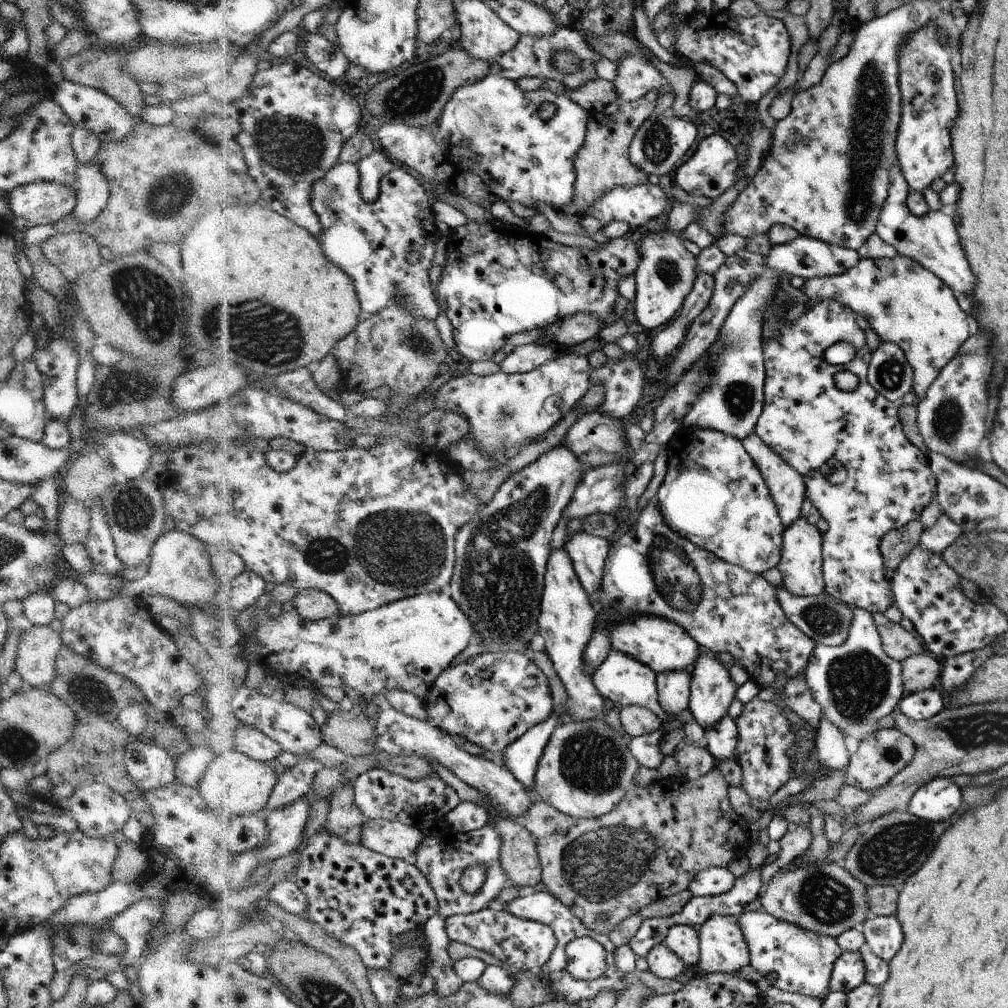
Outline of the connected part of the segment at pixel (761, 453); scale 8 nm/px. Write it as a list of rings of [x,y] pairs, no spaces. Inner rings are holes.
[[[755,432],[742,440],[744,450],[758,466],[766,486],[772,492],[772,500],[778,508],[784,527],[798,521],[800,506],[804,502],[803,475],[791,466],[782,455],[774,450]]]

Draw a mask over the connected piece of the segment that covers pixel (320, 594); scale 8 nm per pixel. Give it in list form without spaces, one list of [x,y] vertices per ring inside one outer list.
[[[303,589],[293,601],[296,610],[304,618],[312,618],[312,620],[326,620],[342,612],[340,600],[334,598],[332,594],[328,594],[326,590]]]

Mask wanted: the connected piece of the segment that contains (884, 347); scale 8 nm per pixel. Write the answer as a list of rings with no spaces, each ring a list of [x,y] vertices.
[[[881,342],[872,354],[871,369],[867,370],[868,379],[876,391],[892,402],[902,403],[902,397],[914,389],[914,370],[907,361],[906,352],[891,342]]]

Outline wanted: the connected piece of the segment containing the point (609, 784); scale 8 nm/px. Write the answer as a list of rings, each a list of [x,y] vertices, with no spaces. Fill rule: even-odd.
[[[603,716],[594,718],[594,720],[586,720],[586,722],[572,722],[572,720],[569,720],[569,722],[564,721],[563,724],[554,729],[552,736],[550,736],[548,740],[548,744],[546,744],[543,749],[544,752],[542,752],[538,766],[536,766],[534,786],[532,786],[530,790],[526,788],[526,792],[530,792],[534,802],[548,802],[548,804],[554,806],[556,810],[560,810],[564,814],[574,818],[598,818],[602,817],[603,814],[610,813],[611,810],[614,810],[616,806],[619,805],[619,802],[627,796],[626,788],[632,784],[632,778],[634,778],[636,770],[638,770],[639,760],[636,759],[635,755],[631,752],[631,738],[624,730],[616,730],[615,727],[612,727]]]

